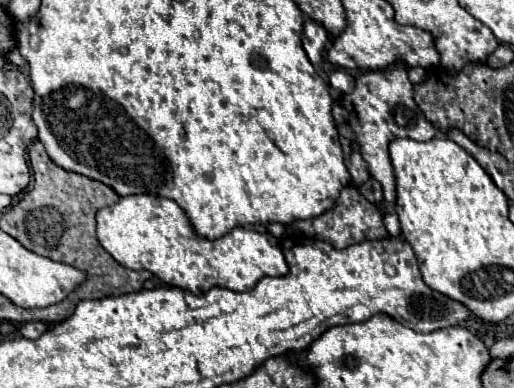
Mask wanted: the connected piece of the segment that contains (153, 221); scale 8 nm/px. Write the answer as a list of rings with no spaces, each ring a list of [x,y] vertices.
[[[119,197],[115,205],[99,209],[95,219],[99,243],[117,263],[133,271],[151,271],[163,283],[187,289],[193,295],[201,295],[211,287],[249,291],[261,277],[281,277],[289,271],[285,257],[271,235],[235,227],[221,239],[203,239],[193,231],[185,211],[165,197]]]

